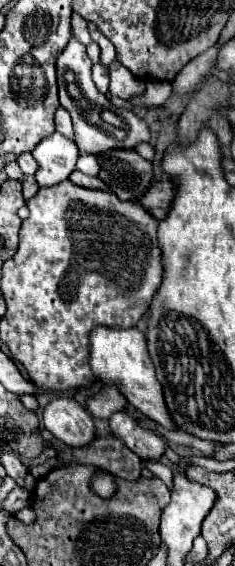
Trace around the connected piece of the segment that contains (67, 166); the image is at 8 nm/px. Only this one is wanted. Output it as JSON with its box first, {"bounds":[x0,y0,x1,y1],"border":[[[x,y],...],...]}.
{"bounds":[33,132,79,186],"border":[[[53,132],[45,140],[41,140],[35,150],[33,158],[37,160],[37,184],[39,186],[53,186],[69,178],[69,174],[75,170],[79,150],[77,144],[59,132]]]}

